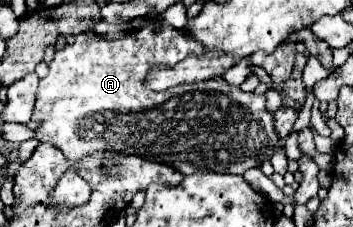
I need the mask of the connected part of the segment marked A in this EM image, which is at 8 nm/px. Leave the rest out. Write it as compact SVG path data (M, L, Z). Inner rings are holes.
M155 19L153 25L127 33L123 39L105 39L77 35L73 43L59 49L49 63L49 73L39 81L37 101L33 109L33 117L29 121L29 129L35 131L37 139L43 143L51 143L63 151L63 155L71 161L71 175L61 175L55 189L49 193L49 207L55 211L71 211L81 207L91 197L89 183L79 177L77 161L81 157L115 151L125 155L137 155L141 159L149 159L155 163L165 163L183 175L213 171L213 173L231 173L243 175L251 167L259 167L263 161L271 159L277 149L283 149L283 141L275 131L273 113L265 107L265 95L245 93L235 85L229 85L221 77L211 77L207 81L191 83L191 85L175 85L169 91L151 91L147 83L147 75L153 67L175 67L189 55L203 55L205 47L201 41L193 39L185 29L173 29L171 25Z

